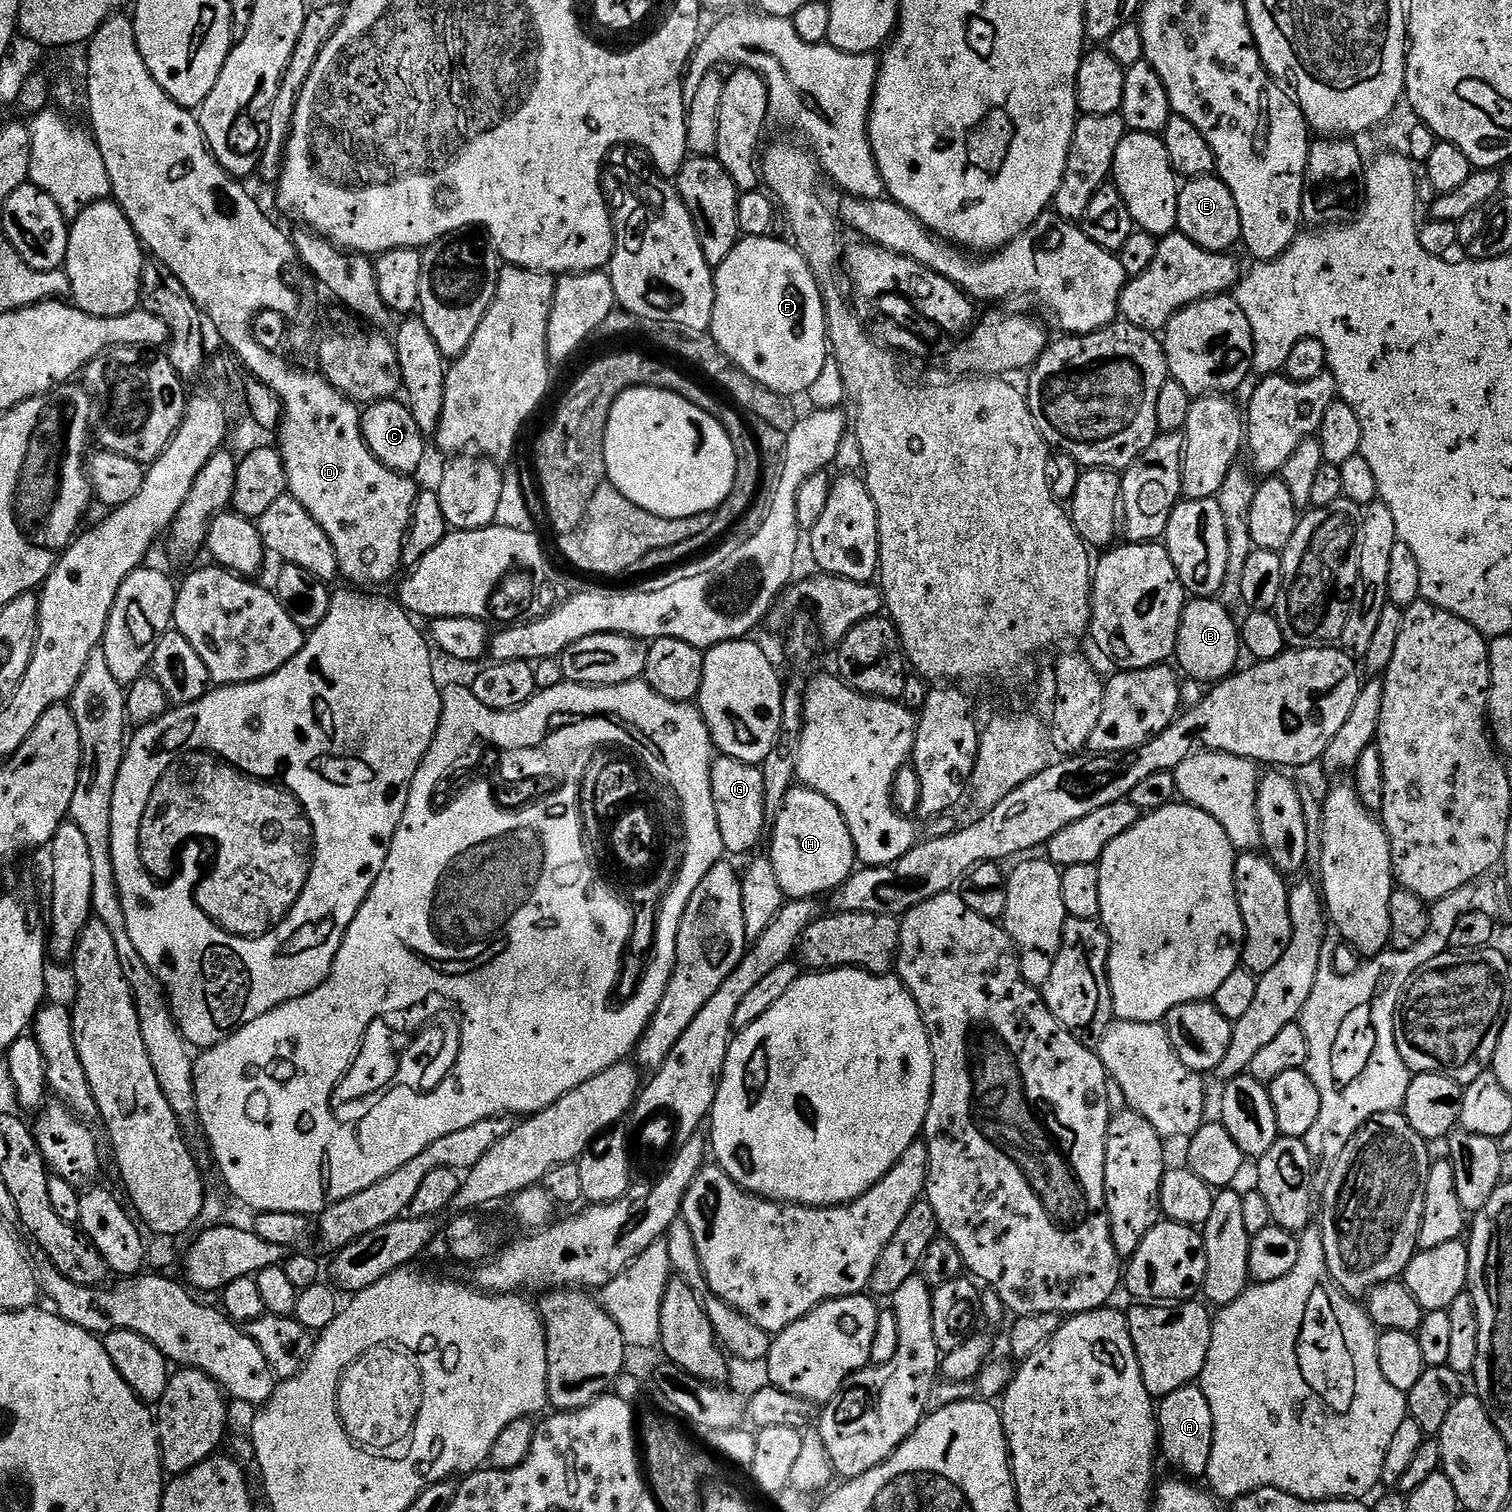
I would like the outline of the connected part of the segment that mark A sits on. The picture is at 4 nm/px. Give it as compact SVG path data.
M1199 1383L1187 1384L1174 1390L1174 1394L1159 1397L1156 1427L1163 1459L1165 1456L1180 1471L1177 1473L1188 1478L1203 1477L1207 1473L1214 1442L1214 1414L1210 1414L1210 1402L1206 1402L1206 1394L1202 1394Z

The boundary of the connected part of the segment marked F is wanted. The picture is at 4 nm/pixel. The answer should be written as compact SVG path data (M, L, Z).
M775 235L744 236L730 250L726 262L714 270L716 297L710 335L743 372L754 382L789 398L807 393L830 355L828 323L824 317L824 299L820 284L810 270L808 260L787 239L775 240Z

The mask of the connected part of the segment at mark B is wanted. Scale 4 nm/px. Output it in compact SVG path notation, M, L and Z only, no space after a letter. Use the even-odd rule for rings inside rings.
M1192 598L1184 606L1178 626L1174 660L1185 677L1188 675L1190 679L1204 684L1203 686L1227 680L1237 671L1236 663L1239 662L1240 656L1242 657L1240 630L1237 621L1232 621L1232 616L1227 611L1231 612L1216 598Z

